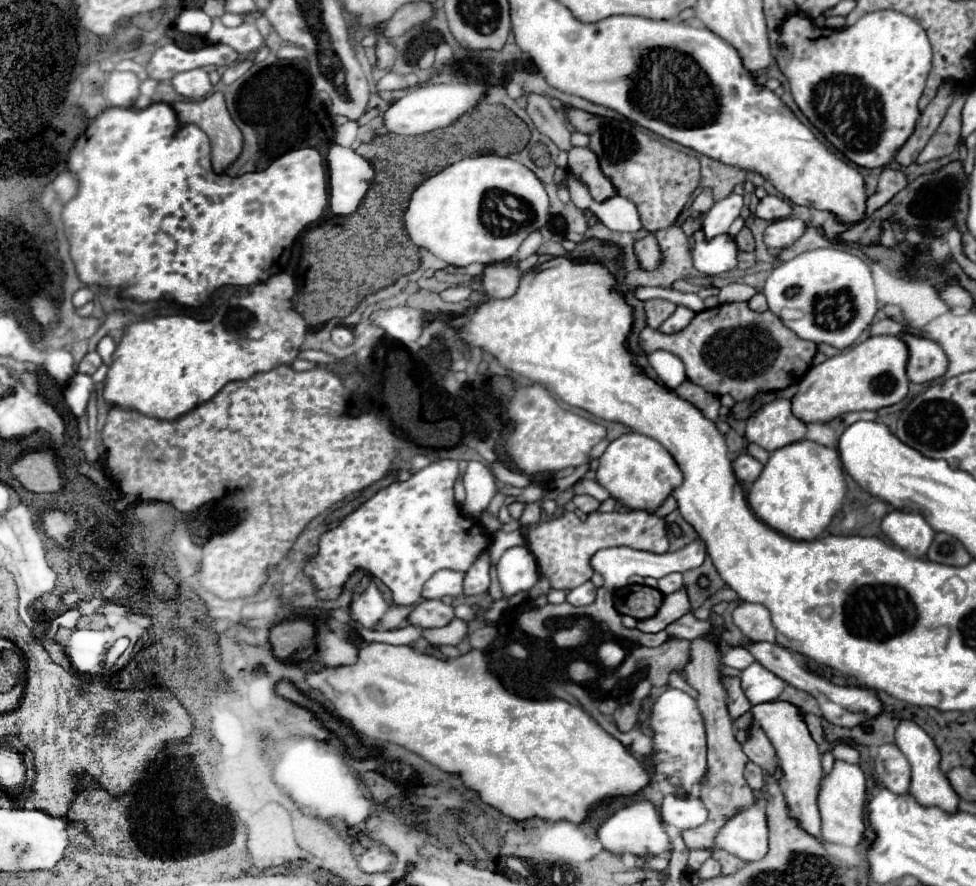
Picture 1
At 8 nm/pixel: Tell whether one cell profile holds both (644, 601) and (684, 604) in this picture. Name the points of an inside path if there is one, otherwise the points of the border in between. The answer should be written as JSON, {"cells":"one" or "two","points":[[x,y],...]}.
{"cells":"two","points":[[623,616],[632,616],[636,619],[652,617],[658,611],[658,607],[662,605],[663,596]]}

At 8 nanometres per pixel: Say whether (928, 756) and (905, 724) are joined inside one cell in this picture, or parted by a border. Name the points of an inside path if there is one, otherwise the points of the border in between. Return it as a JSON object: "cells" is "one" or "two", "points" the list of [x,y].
{"cells":"one","points":[[929,744]]}

